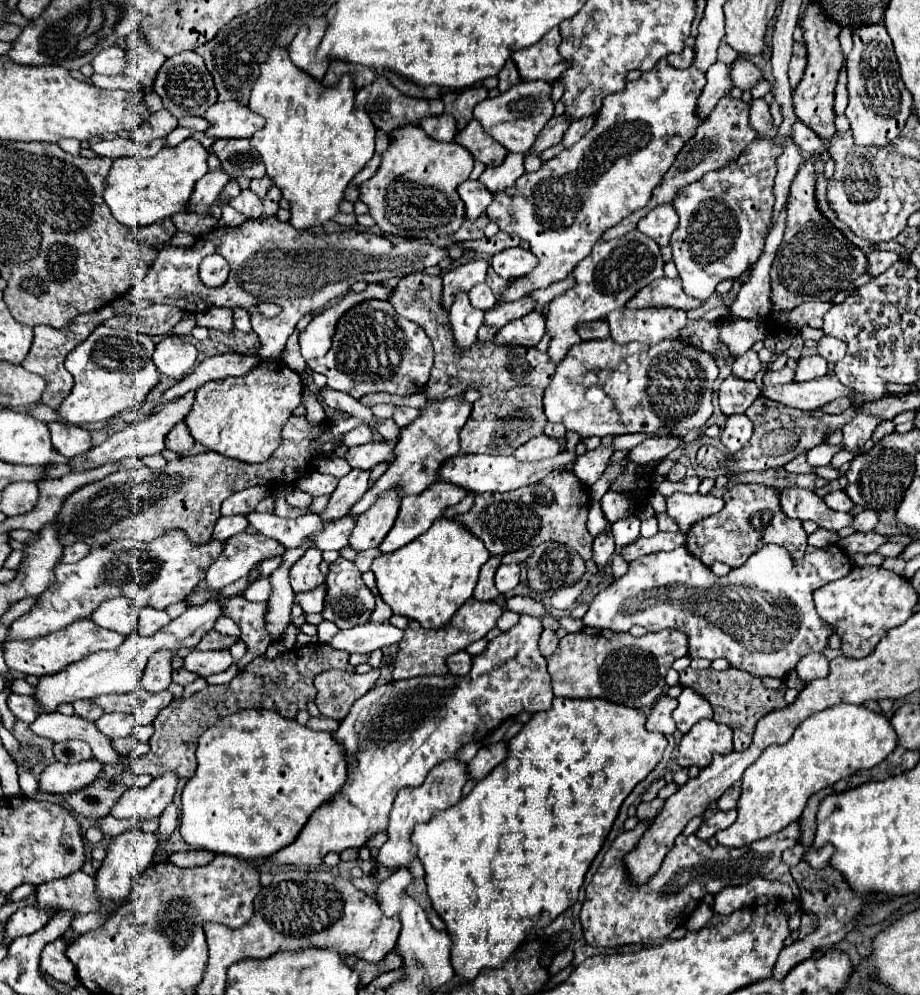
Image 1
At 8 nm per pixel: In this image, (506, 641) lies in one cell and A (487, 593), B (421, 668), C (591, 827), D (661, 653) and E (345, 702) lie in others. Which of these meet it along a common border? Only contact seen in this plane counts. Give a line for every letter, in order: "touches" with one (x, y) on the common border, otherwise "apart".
A: apart
B: touches (420, 675)
C: touches (547, 708)
D: touches (550, 677)
E: touches (356, 700)

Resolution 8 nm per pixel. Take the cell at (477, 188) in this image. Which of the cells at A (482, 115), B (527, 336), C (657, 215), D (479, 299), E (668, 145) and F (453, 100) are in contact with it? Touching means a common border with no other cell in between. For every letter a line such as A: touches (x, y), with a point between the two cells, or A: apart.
A: apart
B: apart
C: apart
D: apart
E: touches (489, 204)
F: apart

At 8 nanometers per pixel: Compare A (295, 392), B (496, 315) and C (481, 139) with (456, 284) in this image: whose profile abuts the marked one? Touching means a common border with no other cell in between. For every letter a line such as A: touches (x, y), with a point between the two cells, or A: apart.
A: apart
B: apart
C: apart

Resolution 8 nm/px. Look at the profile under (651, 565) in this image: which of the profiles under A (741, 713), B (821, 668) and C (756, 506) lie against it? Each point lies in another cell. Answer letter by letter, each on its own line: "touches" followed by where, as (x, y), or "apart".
A: touches (745, 670)
B: touches (804, 656)
C: touches (777, 545)

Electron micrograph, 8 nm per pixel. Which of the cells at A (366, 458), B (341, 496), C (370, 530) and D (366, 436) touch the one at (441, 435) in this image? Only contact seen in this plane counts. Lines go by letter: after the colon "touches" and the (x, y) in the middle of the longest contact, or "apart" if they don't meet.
A: touches (393, 454)
B: touches (357, 500)
C: touches (389, 490)
D: apart

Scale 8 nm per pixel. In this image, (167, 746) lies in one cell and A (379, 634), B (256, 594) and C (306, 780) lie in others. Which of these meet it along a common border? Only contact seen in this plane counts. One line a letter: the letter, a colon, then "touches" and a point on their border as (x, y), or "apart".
A: touches (339, 649)
B: apart
C: touches (228, 715)

